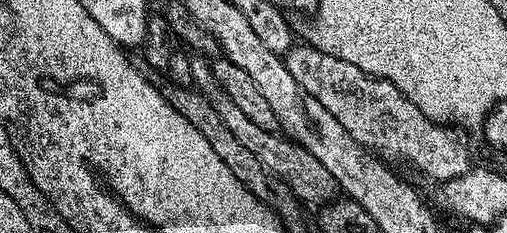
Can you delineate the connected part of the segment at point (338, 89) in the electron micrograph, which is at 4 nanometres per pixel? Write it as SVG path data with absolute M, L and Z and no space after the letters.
M307 42L299 44L289 48L283 57L286 70L342 122L354 142L381 158L401 160L414 171L440 180L436 182L447 182L468 172L468 144L455 127L436 124L426 118L426 114L390 82L368 76L358 70L358 66L350 66L350 62L342 62Z

